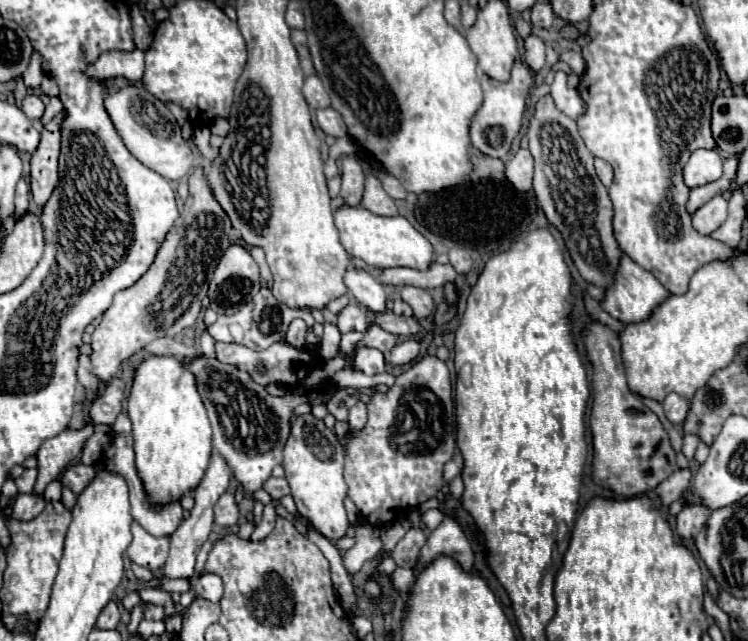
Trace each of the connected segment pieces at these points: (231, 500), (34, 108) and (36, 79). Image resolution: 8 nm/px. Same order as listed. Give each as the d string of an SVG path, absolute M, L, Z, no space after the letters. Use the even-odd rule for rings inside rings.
M223 493L215 505L215 523L221 527L235 527L239 521L239 507L233 493Z
M27 95L25 101L23 101L23 113L29 117L29 119L41 119L45 111L45 105L41 103L41 99L37 95Z
M33 53L31 65L29 65L29 69L25 71L25 75L23 75L25 87L27 87L27 89L37 89L37 87L41 85L43 77L45 77L45 73L41 71L41 57L39 57L37 53Z

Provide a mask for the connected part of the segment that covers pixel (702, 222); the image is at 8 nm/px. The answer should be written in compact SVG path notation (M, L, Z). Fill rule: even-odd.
M715 195L711 201L707 201L703 207L699 207L693 215L693 227L701 235L713 233L727 215L727 199L723 195Z

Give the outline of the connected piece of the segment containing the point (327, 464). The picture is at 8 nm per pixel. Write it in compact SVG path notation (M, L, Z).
M311 413L299 415L291 425L291 435L283 449L283 469L285 479L289 481L291 495L295 499L297 511L311 521L311 525L329 541L345 537L349 519L343 507L347 497L347 483L343 479L343 447L337 441L337 435L323 425L321 419L315 419Z

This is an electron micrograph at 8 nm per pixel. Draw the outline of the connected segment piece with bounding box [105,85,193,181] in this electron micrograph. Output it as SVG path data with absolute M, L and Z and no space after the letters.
M129 85L121 91L113 91L105 99L105 109L109 111L109 117L113 119L117 133L121 135L123 143L129 147L129 151L145 163L149 169L157 171L165 179L179 181L185 177L193 167L193 151L189 143L181 137L181 127L173 113L163 103L163 109L157 107L159 101L145 89Z

